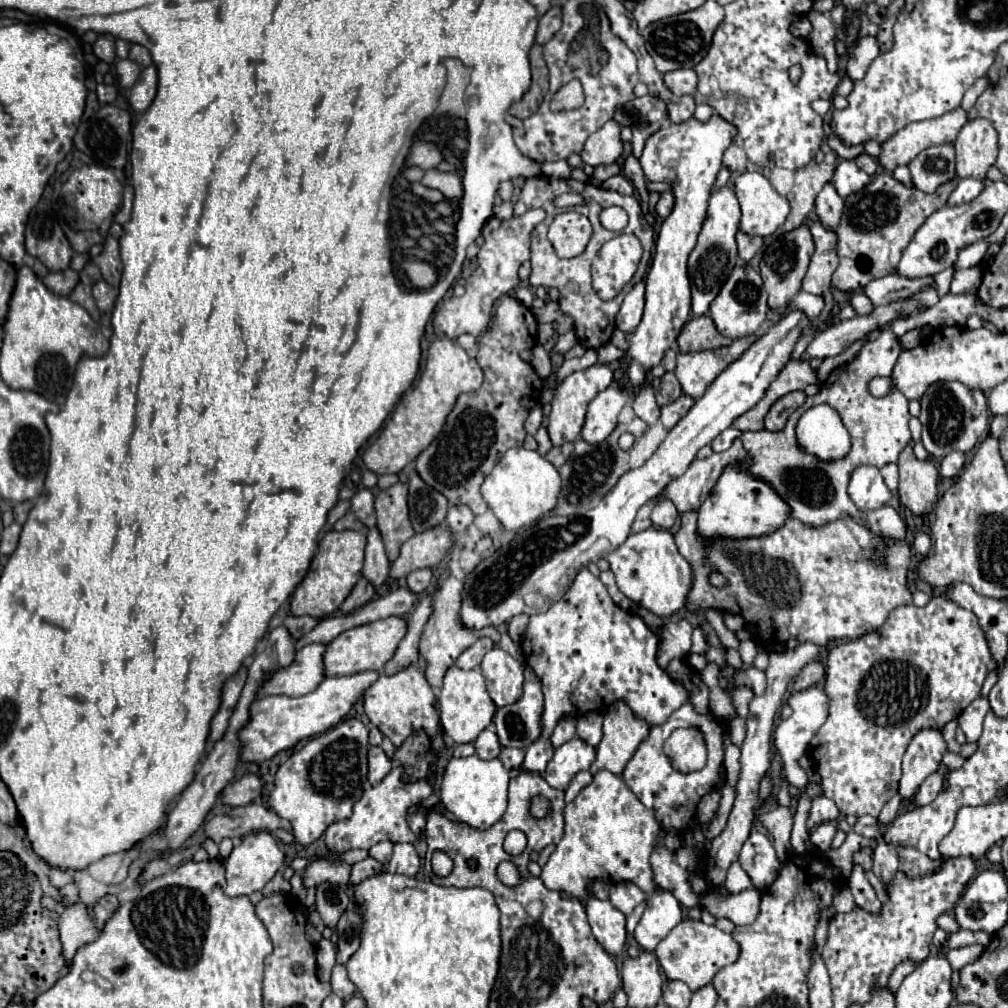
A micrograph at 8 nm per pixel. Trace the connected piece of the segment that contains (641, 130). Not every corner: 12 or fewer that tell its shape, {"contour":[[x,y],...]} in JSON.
{"contour":[[654,96],[626,102],[614,114],[632,130],[632,154],[640,158],[646,140],[668,118]]}

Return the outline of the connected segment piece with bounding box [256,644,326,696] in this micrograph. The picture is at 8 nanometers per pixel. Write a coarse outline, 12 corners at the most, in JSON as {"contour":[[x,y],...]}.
{"contour":[[324,644],[296,652],[258,696],[304,696],[324,680]]}

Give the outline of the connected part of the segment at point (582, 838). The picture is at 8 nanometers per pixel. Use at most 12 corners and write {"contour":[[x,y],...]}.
{"contour":[[600,770],[562,810],[540,880],[588,898],[600,878],[652,894],[660,824]]}

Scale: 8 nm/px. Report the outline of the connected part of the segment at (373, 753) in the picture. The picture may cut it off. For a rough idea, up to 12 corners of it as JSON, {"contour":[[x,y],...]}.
{"contour":[[370,746],[368,780],[378,784],[390,772],[390,760],[380,746]]}

